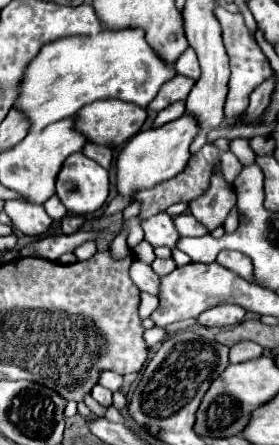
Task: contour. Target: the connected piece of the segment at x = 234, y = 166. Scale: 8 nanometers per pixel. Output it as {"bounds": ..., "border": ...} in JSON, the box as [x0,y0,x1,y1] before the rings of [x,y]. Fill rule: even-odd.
{"bounds":[220,151,242,181],"border":[[[226,151],[222,153],[222,161],[220,161],[220,169],[222,169],[222,175],[226,181],[234,181],[236,175],[242,171],[242,163],[236,159],[236,155],[232,151]]]}

